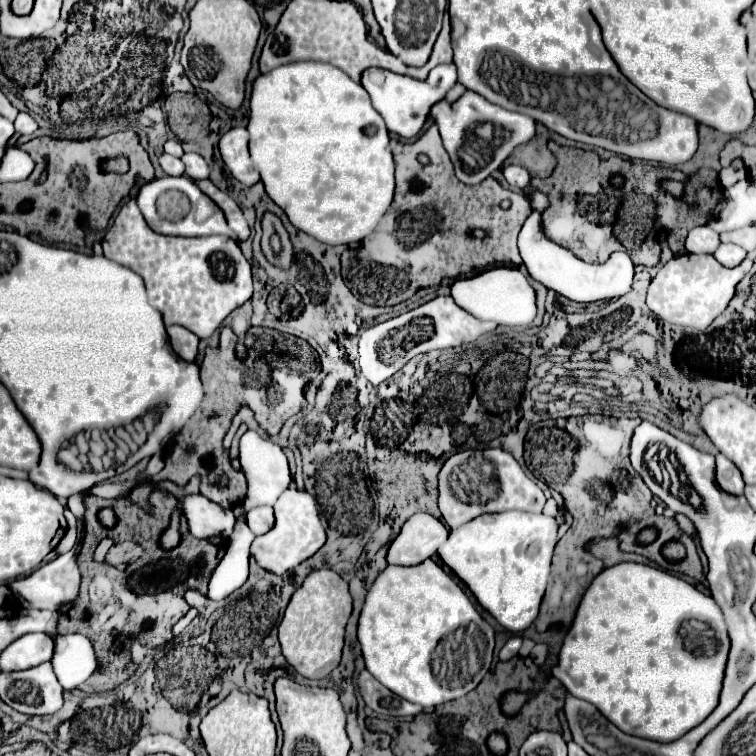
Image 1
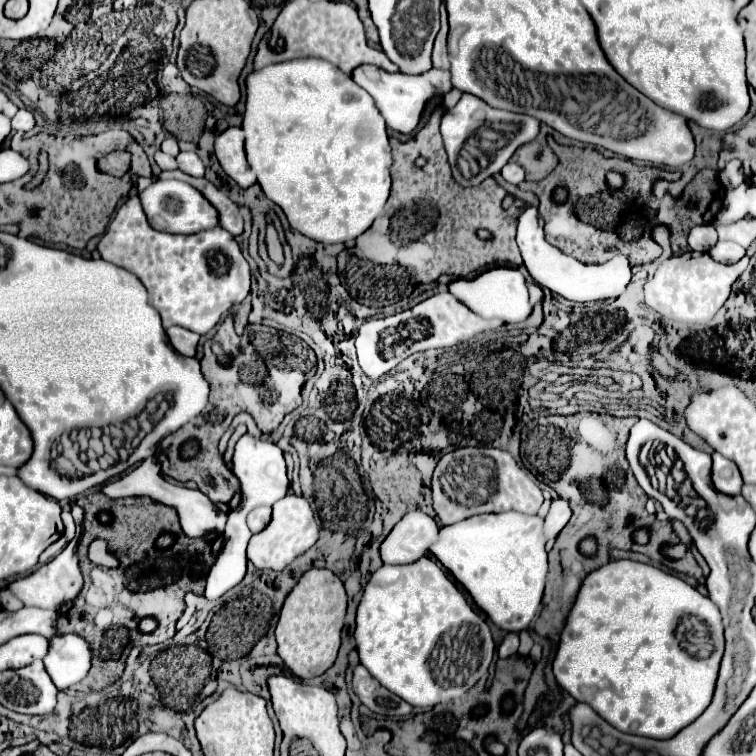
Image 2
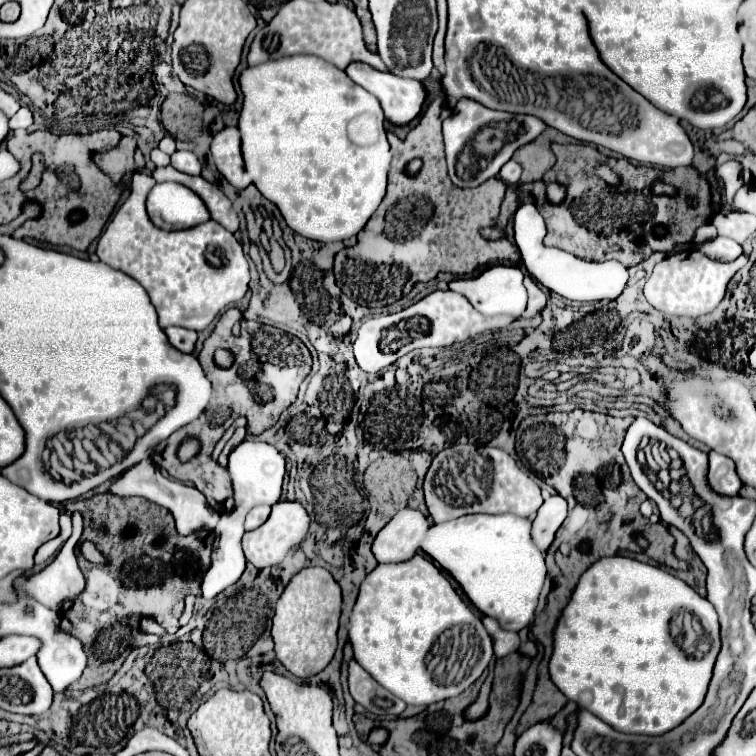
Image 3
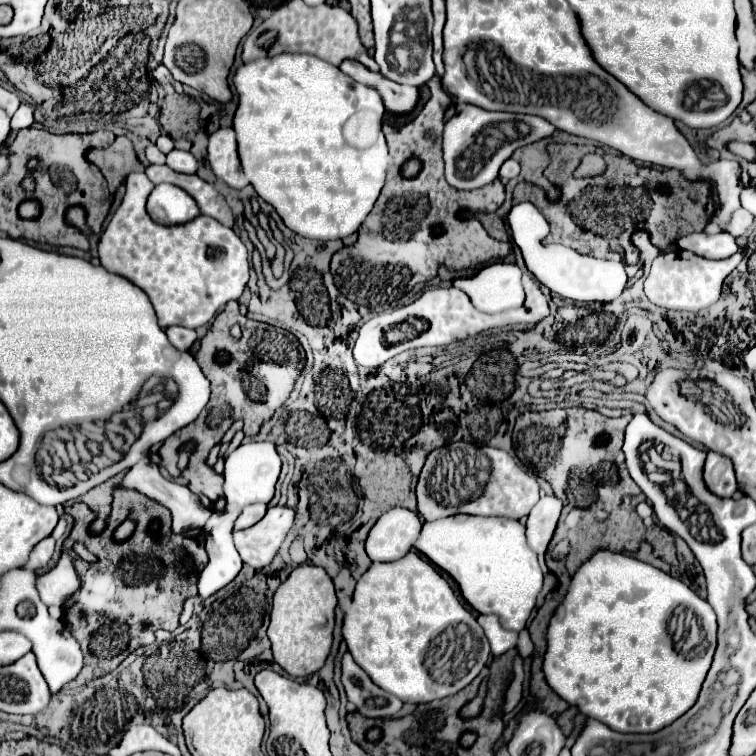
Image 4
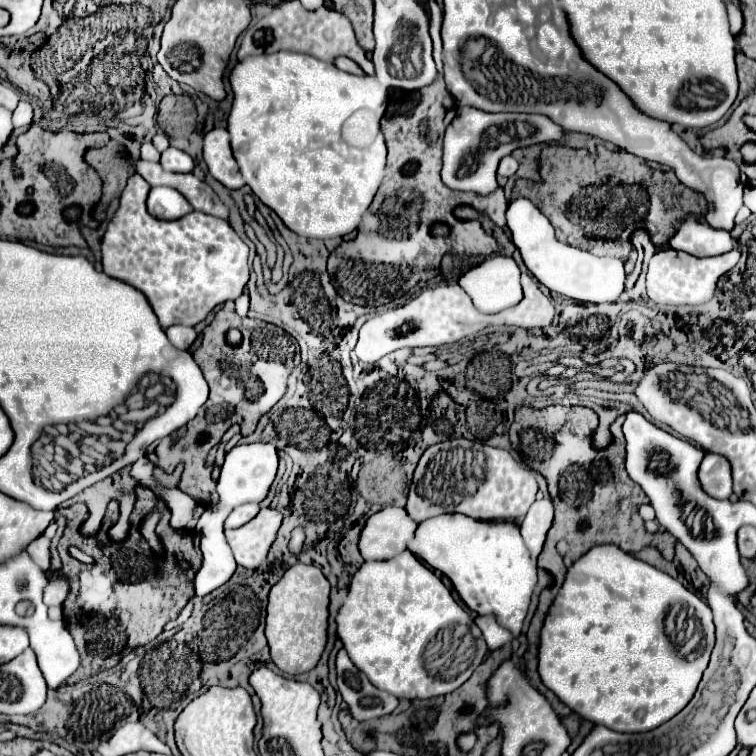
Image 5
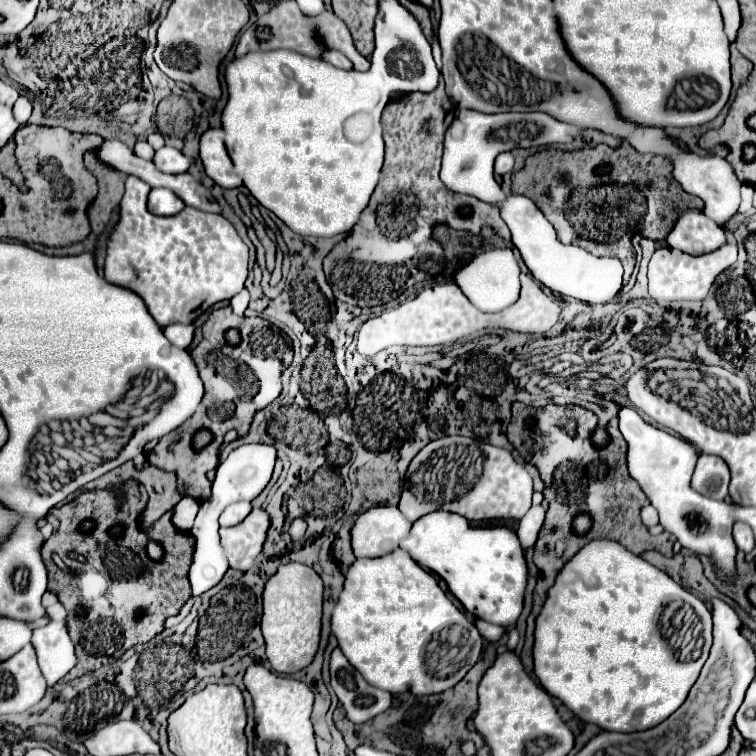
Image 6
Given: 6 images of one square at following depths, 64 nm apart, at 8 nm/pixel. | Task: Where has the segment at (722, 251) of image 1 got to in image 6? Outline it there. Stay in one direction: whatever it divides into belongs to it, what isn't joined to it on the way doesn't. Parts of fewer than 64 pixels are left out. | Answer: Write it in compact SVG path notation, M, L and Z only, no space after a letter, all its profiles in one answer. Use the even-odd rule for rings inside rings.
M688 210L678 218L666 242L676 250L700 256L722 248L726 244L726 232L702 212Z

